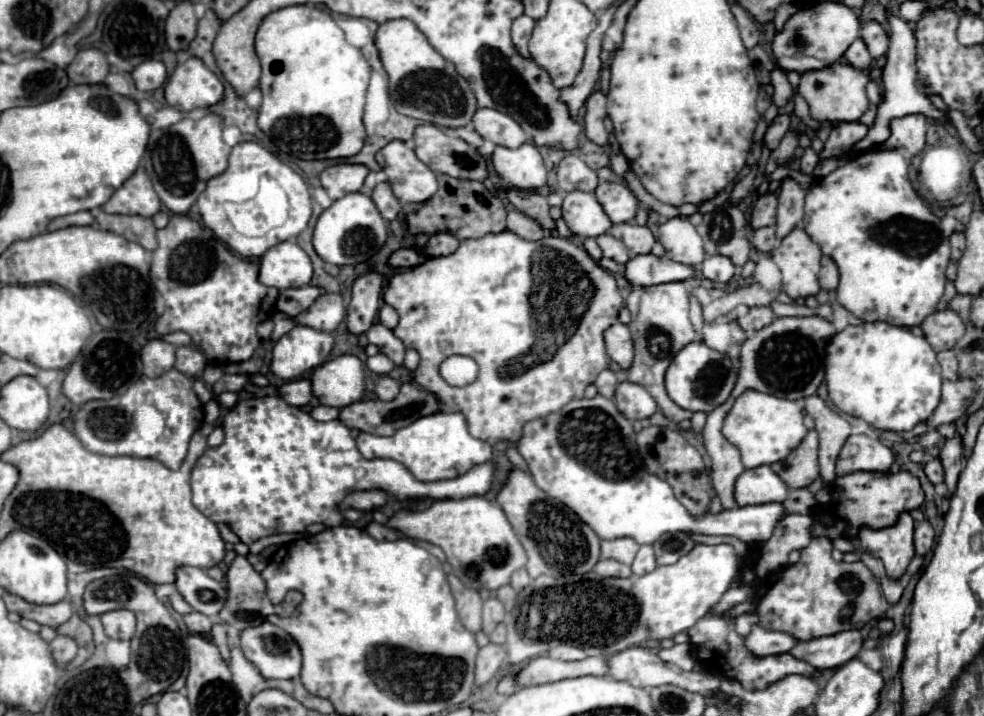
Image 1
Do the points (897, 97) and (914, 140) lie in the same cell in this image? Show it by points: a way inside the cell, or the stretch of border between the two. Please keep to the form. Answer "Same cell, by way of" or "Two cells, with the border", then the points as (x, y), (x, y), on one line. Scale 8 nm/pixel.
Two cells, with the border (883, 146), (884, 142), (890, 138), (890, 124), (893, 119), (900, 119), (908, 114), (920, 113), (929, 120)

